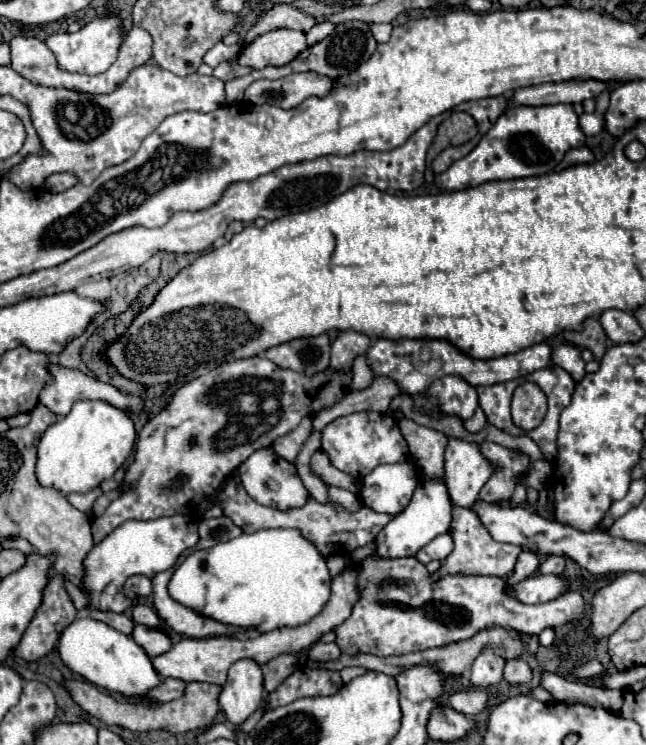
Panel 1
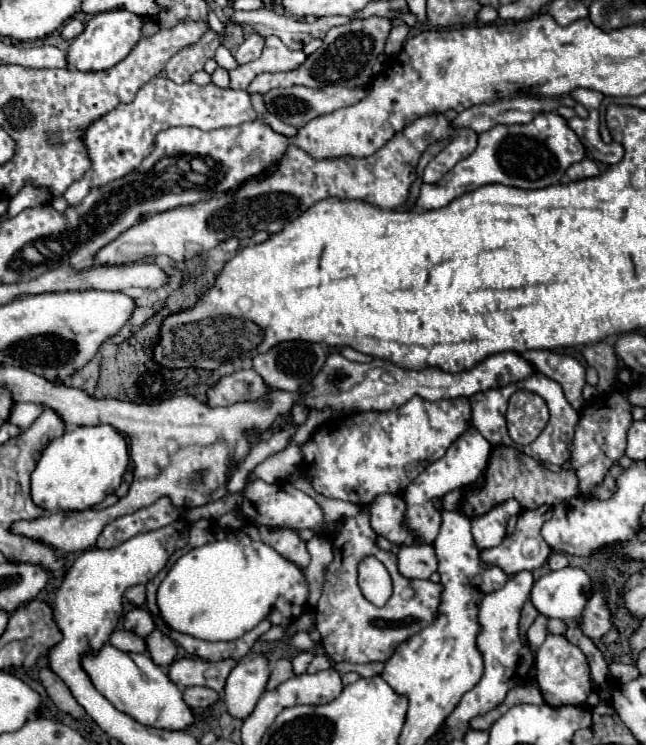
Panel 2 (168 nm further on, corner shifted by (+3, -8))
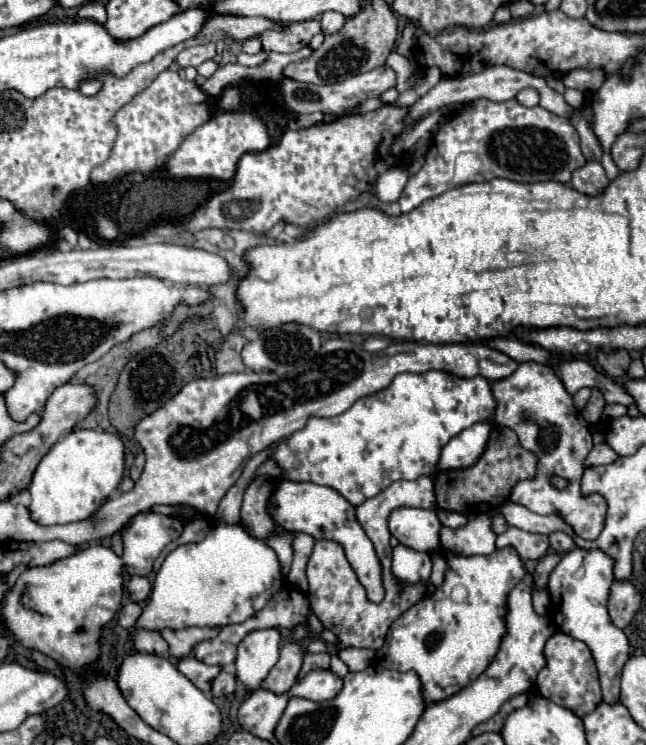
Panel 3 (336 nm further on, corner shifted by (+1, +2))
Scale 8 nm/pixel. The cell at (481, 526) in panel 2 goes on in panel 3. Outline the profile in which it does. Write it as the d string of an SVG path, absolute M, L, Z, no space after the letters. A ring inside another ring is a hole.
M497 511L481 513L469 519L469 523L461 529L441 529L441 547L461 553L461 555L489 555L495 551L495 531L493 517Z

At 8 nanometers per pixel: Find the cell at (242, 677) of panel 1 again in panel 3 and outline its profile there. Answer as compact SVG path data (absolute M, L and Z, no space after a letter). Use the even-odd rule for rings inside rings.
M263 629L249 633L239 643L235 677L247 687L247 691L255 691L267 677L269 669L277 663L279 639L281 635L277 629Z

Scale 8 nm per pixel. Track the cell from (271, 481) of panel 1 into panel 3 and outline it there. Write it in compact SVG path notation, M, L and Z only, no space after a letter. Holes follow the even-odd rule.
M281 481L273 489L269 501L267 501L267 511L273 517L273 521L287 529L287 531L297 531L297 533L307 533L315 539L335 539L345 547L347 559L357 573L361 585L367 591L369 601L379 603L385 597L385 589L381 583L383 567L381 561L375 553L375 547L371 545L371 539L363 533L361 525L355 521L355 507L343 499L339 493L335 493L331 487L315 485L315 483L295 483L295 481Z

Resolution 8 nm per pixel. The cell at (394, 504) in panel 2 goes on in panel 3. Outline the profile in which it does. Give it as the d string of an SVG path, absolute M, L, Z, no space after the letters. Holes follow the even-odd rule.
M397 507L389 515L389 531L399 539L401 545L415 551L433 553L439 549L439 529L441 523L435 511L429 509Z

